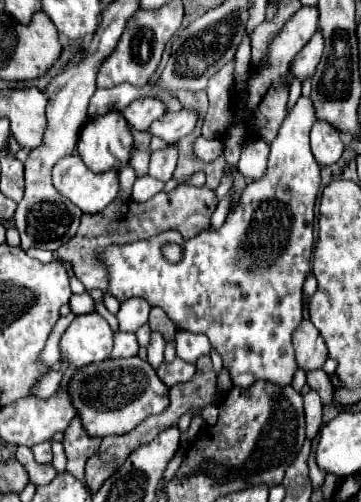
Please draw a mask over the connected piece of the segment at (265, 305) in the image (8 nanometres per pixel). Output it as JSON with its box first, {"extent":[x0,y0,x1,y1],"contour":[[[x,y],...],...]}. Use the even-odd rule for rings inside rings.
{"extent":[97,97,319,389],"contour":[[[301,97],[293,111],[285,117],[283,125],[279,127],[279,133],[275,137],[275,141],[271,143],[271,153],[269,153],[269,165],[267,165],[267,173],[259,179],[259,181],[251,181],[237,205],[231,209],[231,213],[227,215],[225,223],[219,227],[219,229],[205,229],[203,233],[195,235],[193,239],[185,241],[181,234],[177,231],[163,231],[163,233],[157,233],[157,237],[149,237],[149,239],[143,239],[143,241],[135,241],[135,243],[125,243],[125,245],[109,245],[105,247],[101,253],[97,253],[97,259],[105,265],[107,269],[107,275],[109,275],[109,289],[107,293],[113,295],[115,299],[119,299],[121,303],[131,299],[131,297],[141,297],[145,299],[151,307],[161,307],[169,319],[173,321],[175,329],[177,331],[191,331],[191,333],[203,333],[209,337],[211,341],[211,347],[223,357],[223,363],[225,363],[225,369],[229,371],[229,377],[231,377],[231,383],[235,387],[241,387],[241,389],[247,389],[249,385],[253,385],[257,379],[265,379],[265,381],[271,381],[273,385],[291,385],[293,383],[293,377],[295,377],[295,353],[293,353],[293,333],[295,329],[301,325],[303,321],[303,305],[301,305],[301,289],[303,289],[303,283],[307,279],[307,275],[311,273],[311,255],[313,255],[313,209],[315,209],[315,201],[317,201],[317,195],[319,195],[319,165],[317,161],[313,159],[313,153],[309,149],[309,131],[311,131],[311,125],[315,123],[315,111],[313,111],[313,105],[311,105],[311,99],[307,97]],[[163,243],[176,243],[183,246],[183,259],[177,263],[177,265],[171,265],[163,255],[161,255],[161,245]]]}

